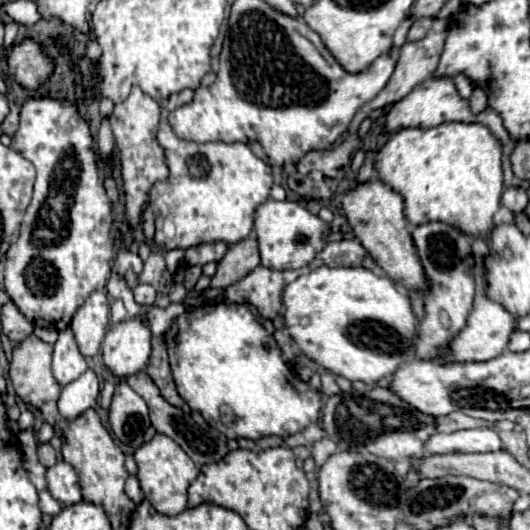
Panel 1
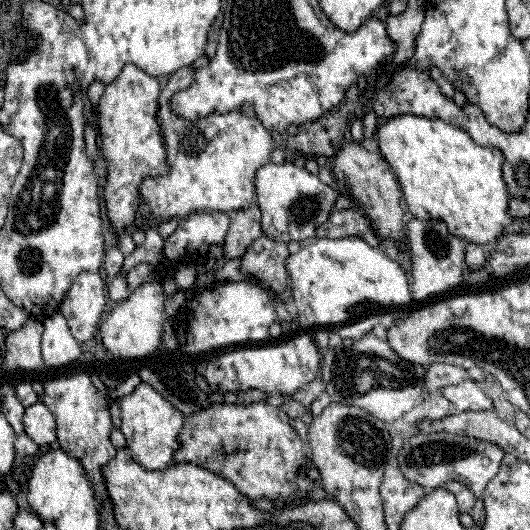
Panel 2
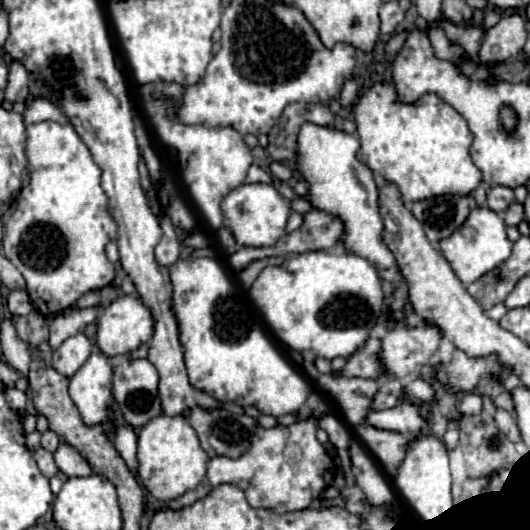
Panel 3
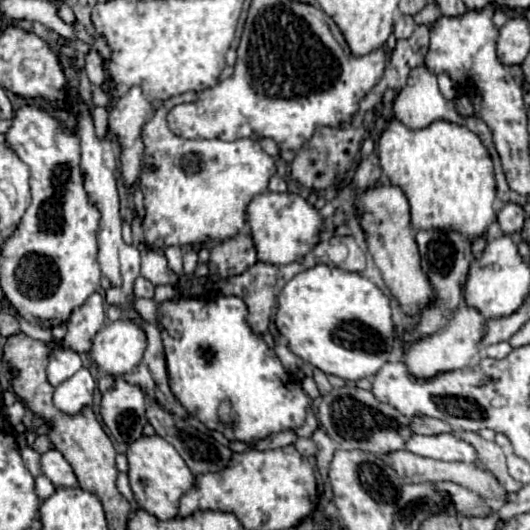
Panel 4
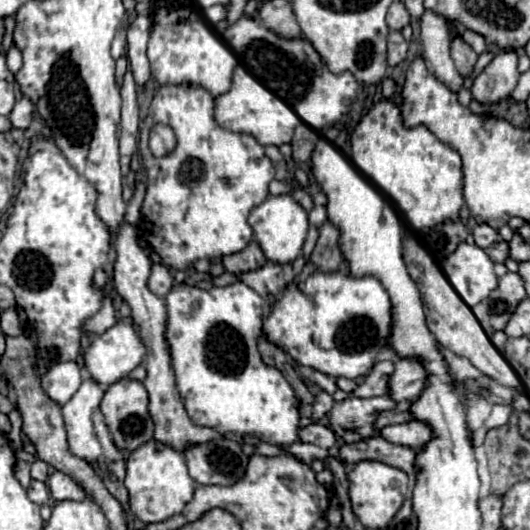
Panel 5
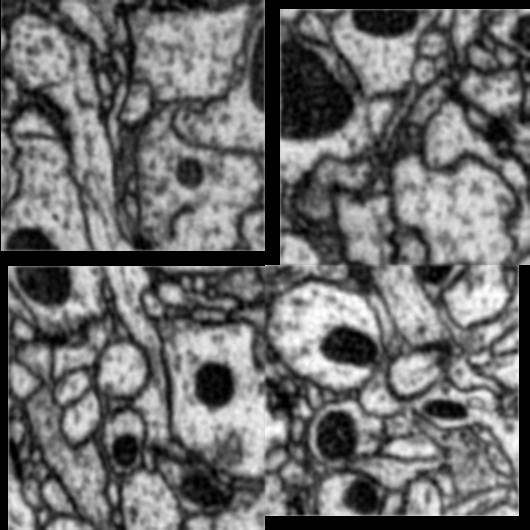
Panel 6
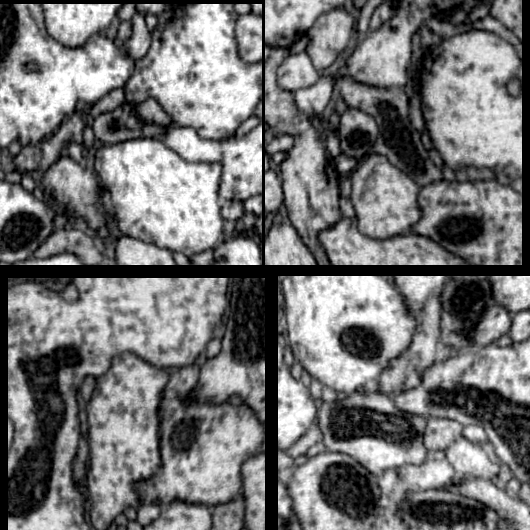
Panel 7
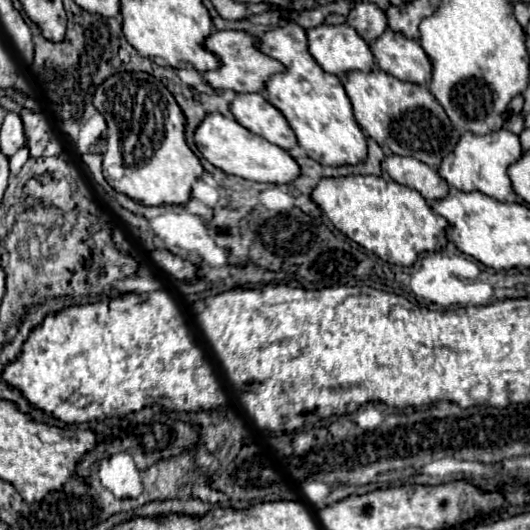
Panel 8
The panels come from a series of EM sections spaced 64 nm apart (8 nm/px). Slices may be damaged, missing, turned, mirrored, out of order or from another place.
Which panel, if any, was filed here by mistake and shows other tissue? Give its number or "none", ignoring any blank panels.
8

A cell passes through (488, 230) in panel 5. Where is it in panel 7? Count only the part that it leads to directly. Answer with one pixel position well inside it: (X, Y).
(231, 211)

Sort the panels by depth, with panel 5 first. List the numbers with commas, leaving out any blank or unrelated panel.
5, 3, 6, 4, 1, 2, 7

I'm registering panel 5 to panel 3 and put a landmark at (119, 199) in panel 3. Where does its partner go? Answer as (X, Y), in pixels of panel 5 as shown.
(108, 228)

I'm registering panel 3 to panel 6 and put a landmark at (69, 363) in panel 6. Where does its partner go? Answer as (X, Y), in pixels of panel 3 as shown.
(68, 327)

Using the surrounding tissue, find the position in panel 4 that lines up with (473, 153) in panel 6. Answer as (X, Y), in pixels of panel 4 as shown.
(441, 110)

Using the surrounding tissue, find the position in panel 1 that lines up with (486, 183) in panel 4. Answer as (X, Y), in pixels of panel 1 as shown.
(488, 171)

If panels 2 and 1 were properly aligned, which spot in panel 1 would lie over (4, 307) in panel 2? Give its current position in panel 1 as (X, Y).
(17, 321)

